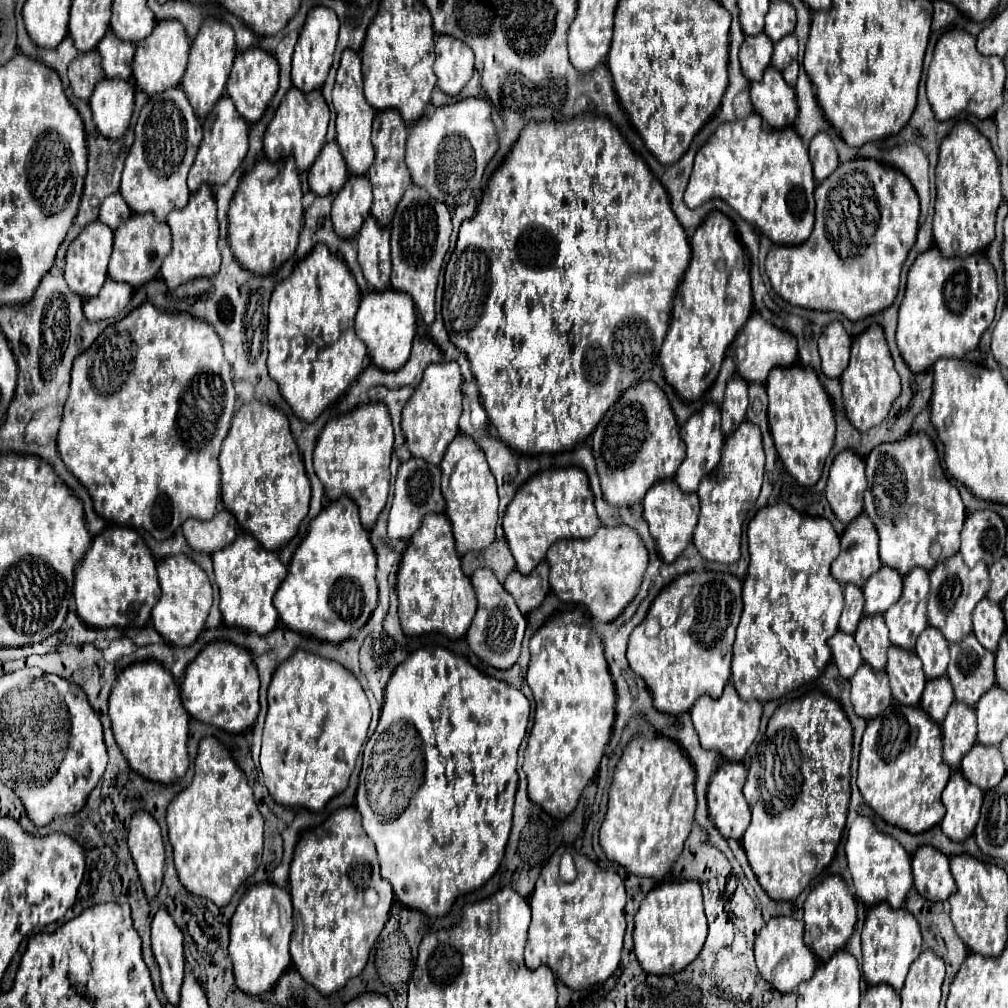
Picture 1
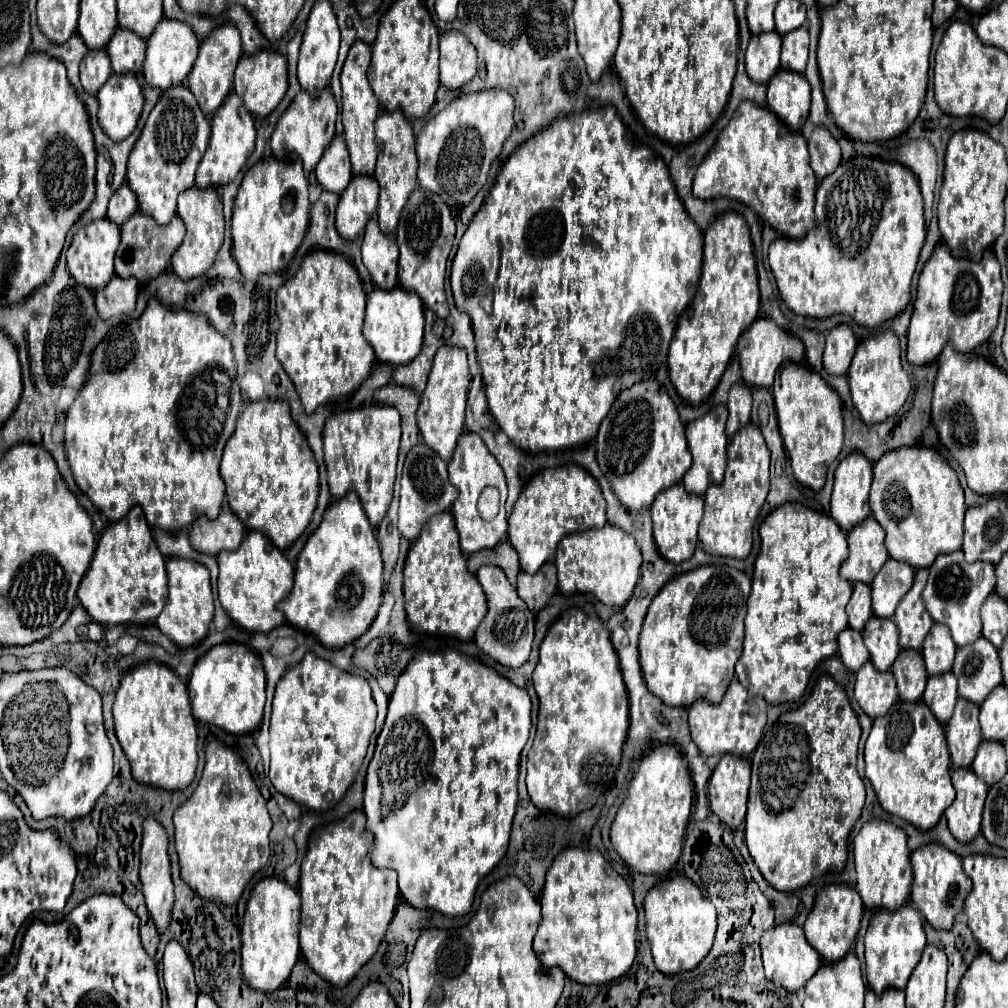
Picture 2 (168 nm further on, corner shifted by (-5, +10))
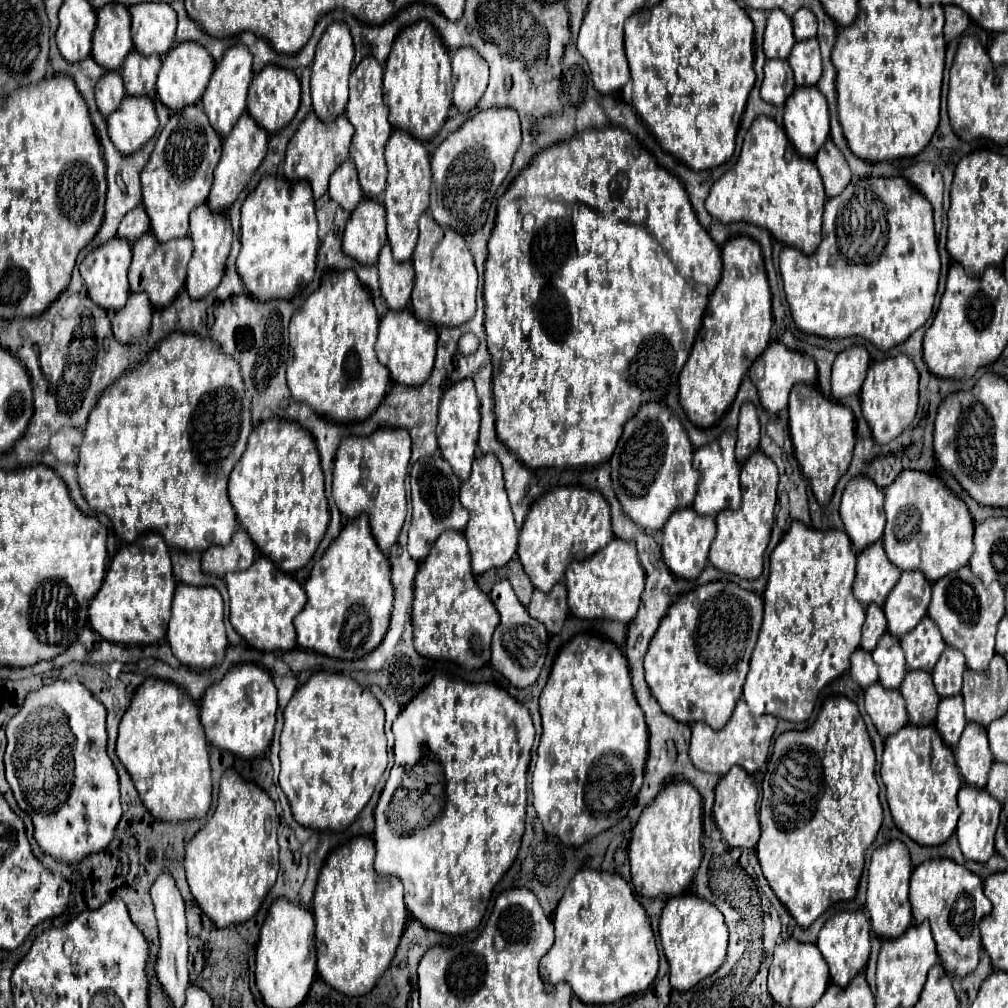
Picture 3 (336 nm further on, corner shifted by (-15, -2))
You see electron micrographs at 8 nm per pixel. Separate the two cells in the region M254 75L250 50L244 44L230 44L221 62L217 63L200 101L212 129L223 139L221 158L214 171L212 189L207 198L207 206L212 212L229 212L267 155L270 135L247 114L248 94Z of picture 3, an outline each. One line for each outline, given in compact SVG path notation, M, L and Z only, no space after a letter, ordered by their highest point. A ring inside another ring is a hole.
M230 44L221 62L217 63L200 101L212 129L219 133L221 139L233 130L233 125L241 118L241 113L247 113L248 94L254 75L253 56L250 50L244 44Z
M241 113L241 118L233 125L233 130L223 138L221 158L214 171L212 189L207 198L207 206L212 212L225 214L229 212L229 208L235 204L236 198L246 188L254 172L257 172L258 167L263 164L268 151L269 137L268 132L260 125L256 125L250 114Z

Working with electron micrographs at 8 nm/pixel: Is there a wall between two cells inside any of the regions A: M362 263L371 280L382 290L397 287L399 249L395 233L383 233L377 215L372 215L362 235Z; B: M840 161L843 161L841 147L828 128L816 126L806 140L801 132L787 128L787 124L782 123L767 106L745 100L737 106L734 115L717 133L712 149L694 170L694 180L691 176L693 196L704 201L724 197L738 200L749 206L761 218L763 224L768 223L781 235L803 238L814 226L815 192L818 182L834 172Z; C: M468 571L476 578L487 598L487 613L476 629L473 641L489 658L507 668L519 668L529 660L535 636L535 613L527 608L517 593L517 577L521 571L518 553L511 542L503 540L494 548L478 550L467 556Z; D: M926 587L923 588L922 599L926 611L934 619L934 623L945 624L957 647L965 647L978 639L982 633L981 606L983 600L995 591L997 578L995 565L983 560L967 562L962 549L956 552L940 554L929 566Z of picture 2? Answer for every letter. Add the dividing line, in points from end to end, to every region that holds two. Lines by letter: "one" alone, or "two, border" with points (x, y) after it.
A: one
B: two, border (807, 140), (806, 147), (809, 165), (818, 181)
C: two, border (476, 574), (484, 564), (495, 564), (501, 569), (505, 578), (515, 586)
D: one

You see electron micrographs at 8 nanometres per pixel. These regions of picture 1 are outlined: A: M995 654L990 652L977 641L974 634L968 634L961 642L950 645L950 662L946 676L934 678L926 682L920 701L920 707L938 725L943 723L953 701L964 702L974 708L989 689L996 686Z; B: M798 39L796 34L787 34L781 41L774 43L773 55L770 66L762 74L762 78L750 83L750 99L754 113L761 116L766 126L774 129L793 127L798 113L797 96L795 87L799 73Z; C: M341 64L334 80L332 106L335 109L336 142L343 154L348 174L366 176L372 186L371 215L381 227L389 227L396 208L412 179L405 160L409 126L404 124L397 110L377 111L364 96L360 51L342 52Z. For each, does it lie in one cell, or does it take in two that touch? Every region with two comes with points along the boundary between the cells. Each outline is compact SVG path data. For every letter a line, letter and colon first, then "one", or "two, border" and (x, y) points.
A: two, border (945, 676), (952, 687), (954, 700)
B: two, border (770, 66), (776, 69), (793, 87)
C: two, border (378, 111), (371, 124), (373, 160), (366, 171), (366, 175)

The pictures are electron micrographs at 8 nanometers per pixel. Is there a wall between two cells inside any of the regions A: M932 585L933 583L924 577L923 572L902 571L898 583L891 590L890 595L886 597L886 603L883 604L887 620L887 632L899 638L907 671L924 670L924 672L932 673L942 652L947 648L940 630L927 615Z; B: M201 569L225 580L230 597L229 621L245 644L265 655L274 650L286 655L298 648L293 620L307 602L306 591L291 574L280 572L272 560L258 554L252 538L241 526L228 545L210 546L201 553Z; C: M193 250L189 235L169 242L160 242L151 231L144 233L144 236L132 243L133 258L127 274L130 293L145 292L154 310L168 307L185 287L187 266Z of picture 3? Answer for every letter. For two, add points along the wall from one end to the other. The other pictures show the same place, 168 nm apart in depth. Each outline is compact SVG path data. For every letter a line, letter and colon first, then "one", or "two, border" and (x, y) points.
A: two, border (926, 614), (913, 627), (899, 639)
B: two, border (258, 554), (249, 567), (243, 570), (229, 571), (223, 577)
C: one

